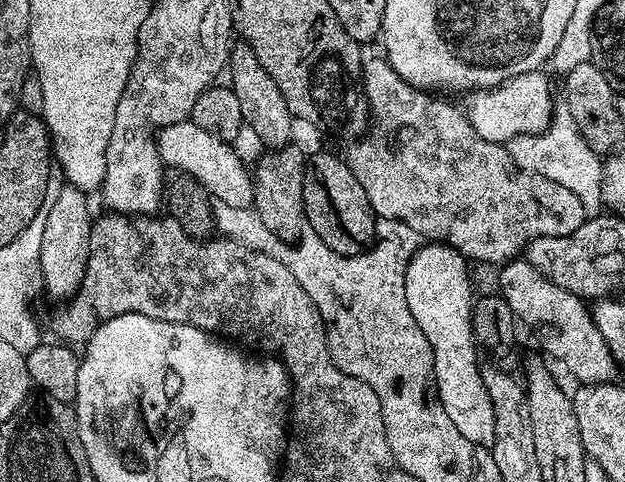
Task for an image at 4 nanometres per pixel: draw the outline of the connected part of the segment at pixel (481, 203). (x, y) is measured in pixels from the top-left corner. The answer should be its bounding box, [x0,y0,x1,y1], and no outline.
[346,57,586,265]

